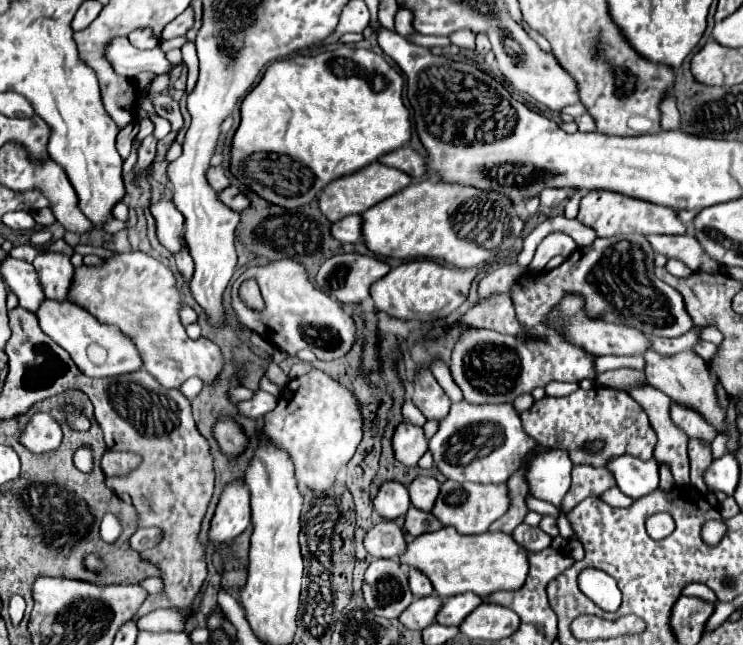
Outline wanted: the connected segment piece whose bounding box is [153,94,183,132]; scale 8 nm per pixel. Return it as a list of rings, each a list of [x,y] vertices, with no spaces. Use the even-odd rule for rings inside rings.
[[[159,94],[153,98],[153,105],[158,115],[169,120],[172,132],[182,128],[183,118],[176,100],[168,95]]]

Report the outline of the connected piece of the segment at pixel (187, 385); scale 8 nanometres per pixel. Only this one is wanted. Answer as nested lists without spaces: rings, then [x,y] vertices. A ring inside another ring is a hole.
[[[191,377],[180,387],[181,392],[192,401],[203,388],[202,381],[197,377]]]

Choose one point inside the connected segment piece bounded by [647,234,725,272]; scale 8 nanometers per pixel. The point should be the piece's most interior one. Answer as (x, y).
(686, 248)

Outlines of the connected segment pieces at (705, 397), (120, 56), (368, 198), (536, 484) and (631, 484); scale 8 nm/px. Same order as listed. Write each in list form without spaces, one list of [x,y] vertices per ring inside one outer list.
[[[651,348],[647,352],[643,352],[645,358],[645,378],[653,388],[659,388],[661,392],[665,392],[671,400],[691,406],[697,412],[701,412],[709,424],[713,424],[717,430],[723,428],[725,424],[725,410],[717,404],[717,396],[715,396],[715,380],[707,368],[707,362],[697,356],[695,352],[681,352],[675,356],[661,356],[659,352],[653,352]]]
[[[127,36],[115,38],[107,46],[107,60],[111,60],[111,66],[115,74],[135,78],[139,72],[153,72],[153,74],[169,74],[171,64],[161,52],[161,48],[153,50],[137,50]]]
[[[379,162],[371,164],[371,166],[365,166],[363,170],[351,174],[351,176],[345,176],[345,178],[339,178],[335,182],[331,182],[319,196],[319,208],[321,212],[331,220],[331,222],[339,222],[341,218],[349,216],[349,214],[363,214],[365,210],[369,210],[371,206],[379,204],[381,200],[393,196],[395,192],[403,190],[405,186],[411,184],[411,178],[409,174],[405,172],[399,172],[395,168],[389,168],[389,166],[383,166]]]
[[[547,450],[535,456],[527,468],[531,494],[559,508],[561,498],[571,484],[571,468],[573,464],[565,450]]]
[[[623,454],[613,458],[607,468],[613,472],[619,490],[633,500],[651,494],[659,486],[659,464],[655,460],[643,462]]]

